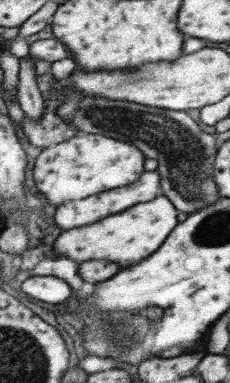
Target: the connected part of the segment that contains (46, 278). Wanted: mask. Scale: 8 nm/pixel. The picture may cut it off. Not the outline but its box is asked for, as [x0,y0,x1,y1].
[20,275,71,304]

